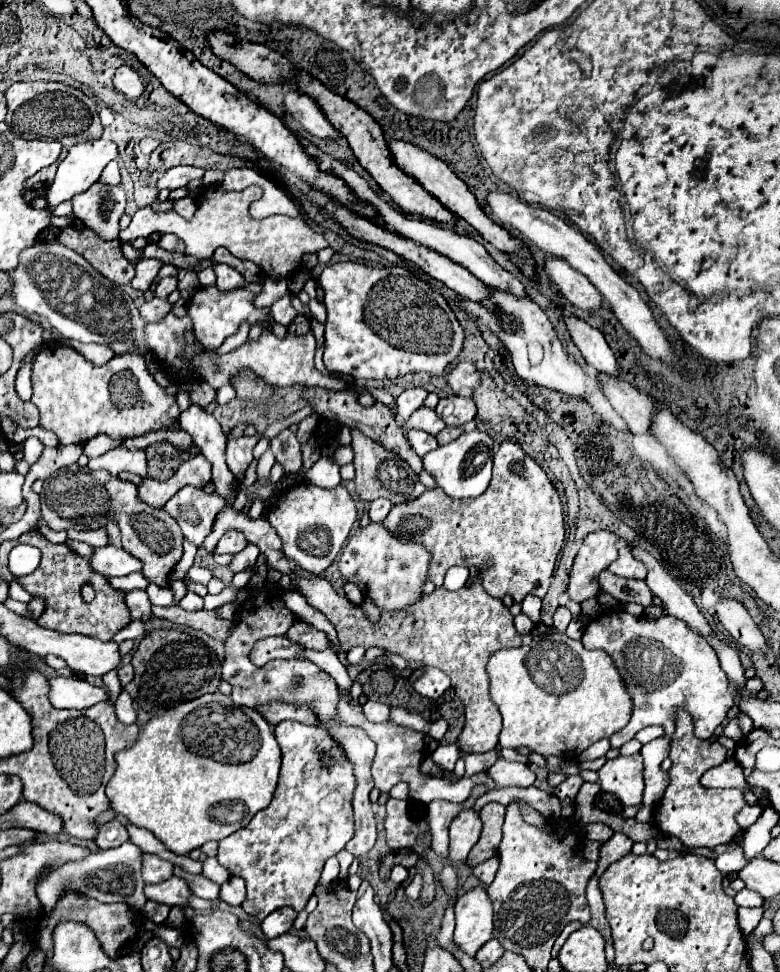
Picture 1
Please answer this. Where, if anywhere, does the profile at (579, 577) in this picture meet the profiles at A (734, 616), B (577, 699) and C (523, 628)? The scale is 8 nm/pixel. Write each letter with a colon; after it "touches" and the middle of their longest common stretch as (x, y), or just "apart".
A: apart
B: apart
C: apart

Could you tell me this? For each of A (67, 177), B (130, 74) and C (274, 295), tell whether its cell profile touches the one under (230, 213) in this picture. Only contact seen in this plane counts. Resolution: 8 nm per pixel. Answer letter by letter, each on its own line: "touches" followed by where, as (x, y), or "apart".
A: apart
B: apart
C: touches (275, 277)

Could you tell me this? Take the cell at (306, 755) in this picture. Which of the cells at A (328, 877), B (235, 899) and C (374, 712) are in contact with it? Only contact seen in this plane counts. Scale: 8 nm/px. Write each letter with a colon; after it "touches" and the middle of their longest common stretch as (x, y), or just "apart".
A: touches (323, 868)
B: touches (245, 886)
C: apart

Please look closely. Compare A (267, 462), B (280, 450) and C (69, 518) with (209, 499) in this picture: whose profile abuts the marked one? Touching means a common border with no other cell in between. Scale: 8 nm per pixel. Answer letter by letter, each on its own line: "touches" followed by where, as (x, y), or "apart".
A: apart
B: apart
C: touches (175, 521)

